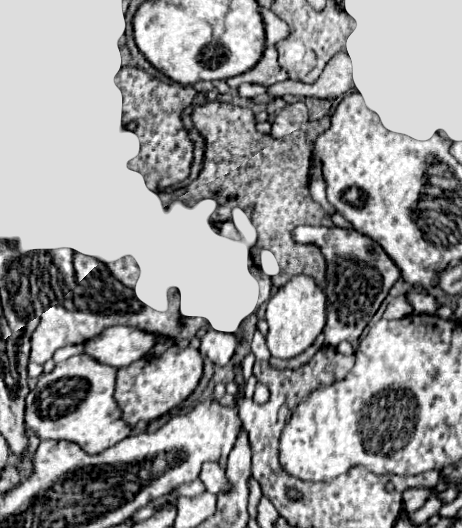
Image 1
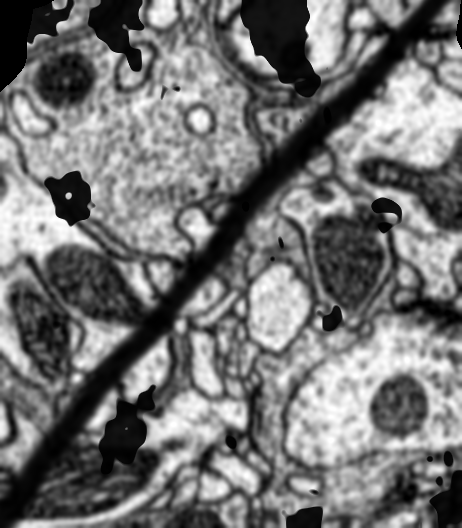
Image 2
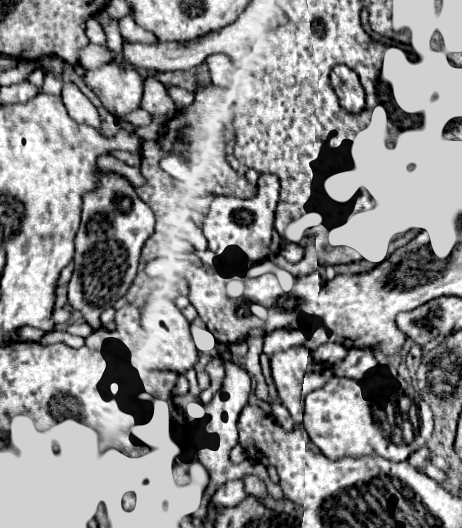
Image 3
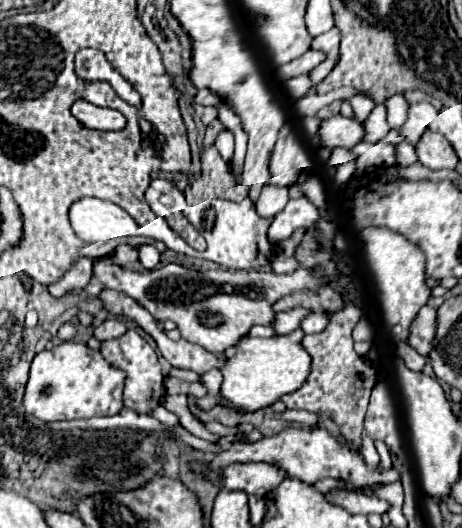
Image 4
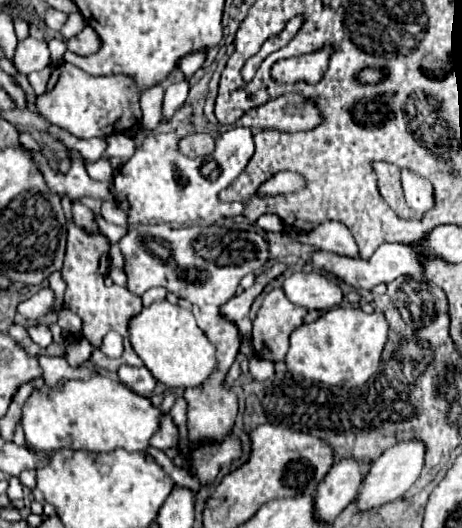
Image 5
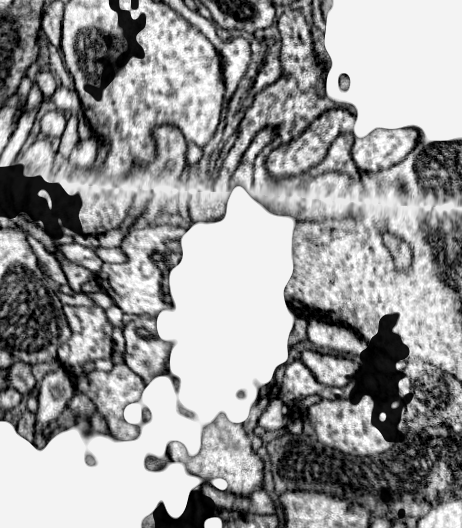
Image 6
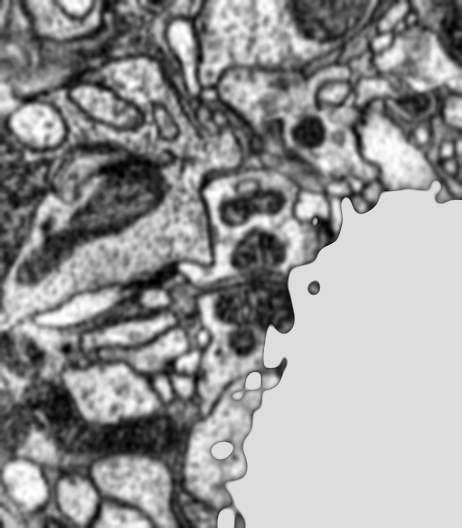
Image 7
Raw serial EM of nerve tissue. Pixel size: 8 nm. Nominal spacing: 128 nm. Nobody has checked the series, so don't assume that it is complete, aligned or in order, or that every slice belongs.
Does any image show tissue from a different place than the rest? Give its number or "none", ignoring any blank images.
none

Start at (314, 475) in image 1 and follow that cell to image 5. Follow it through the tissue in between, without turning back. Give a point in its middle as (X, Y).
(10, 367)

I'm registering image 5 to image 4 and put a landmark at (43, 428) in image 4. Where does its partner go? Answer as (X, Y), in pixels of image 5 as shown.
(359, 396)

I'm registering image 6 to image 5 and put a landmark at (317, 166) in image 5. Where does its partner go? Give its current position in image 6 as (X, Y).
(318, 249)

